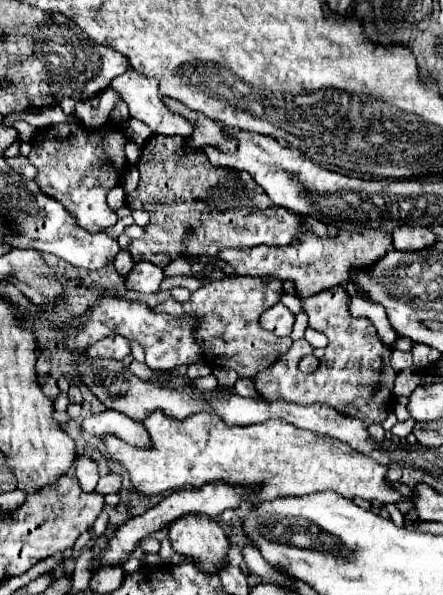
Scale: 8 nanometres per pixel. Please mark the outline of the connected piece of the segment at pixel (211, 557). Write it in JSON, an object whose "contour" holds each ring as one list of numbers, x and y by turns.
{"contour":[[184,515,168,525,168,539,174,551,192,557,206,573,216,573,224,565,228,553,228,537,224,529,210,517]]}

